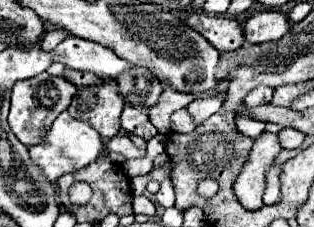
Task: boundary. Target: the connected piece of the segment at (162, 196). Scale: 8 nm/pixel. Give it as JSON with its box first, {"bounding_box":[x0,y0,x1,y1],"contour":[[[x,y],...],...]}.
{"bounding_box":[155,178,175,208],"contour":[[[170,178],[160,184],[160,189],[155,195],[157,202],[167,208],[167,200],[175,200],[175,191]]]}

